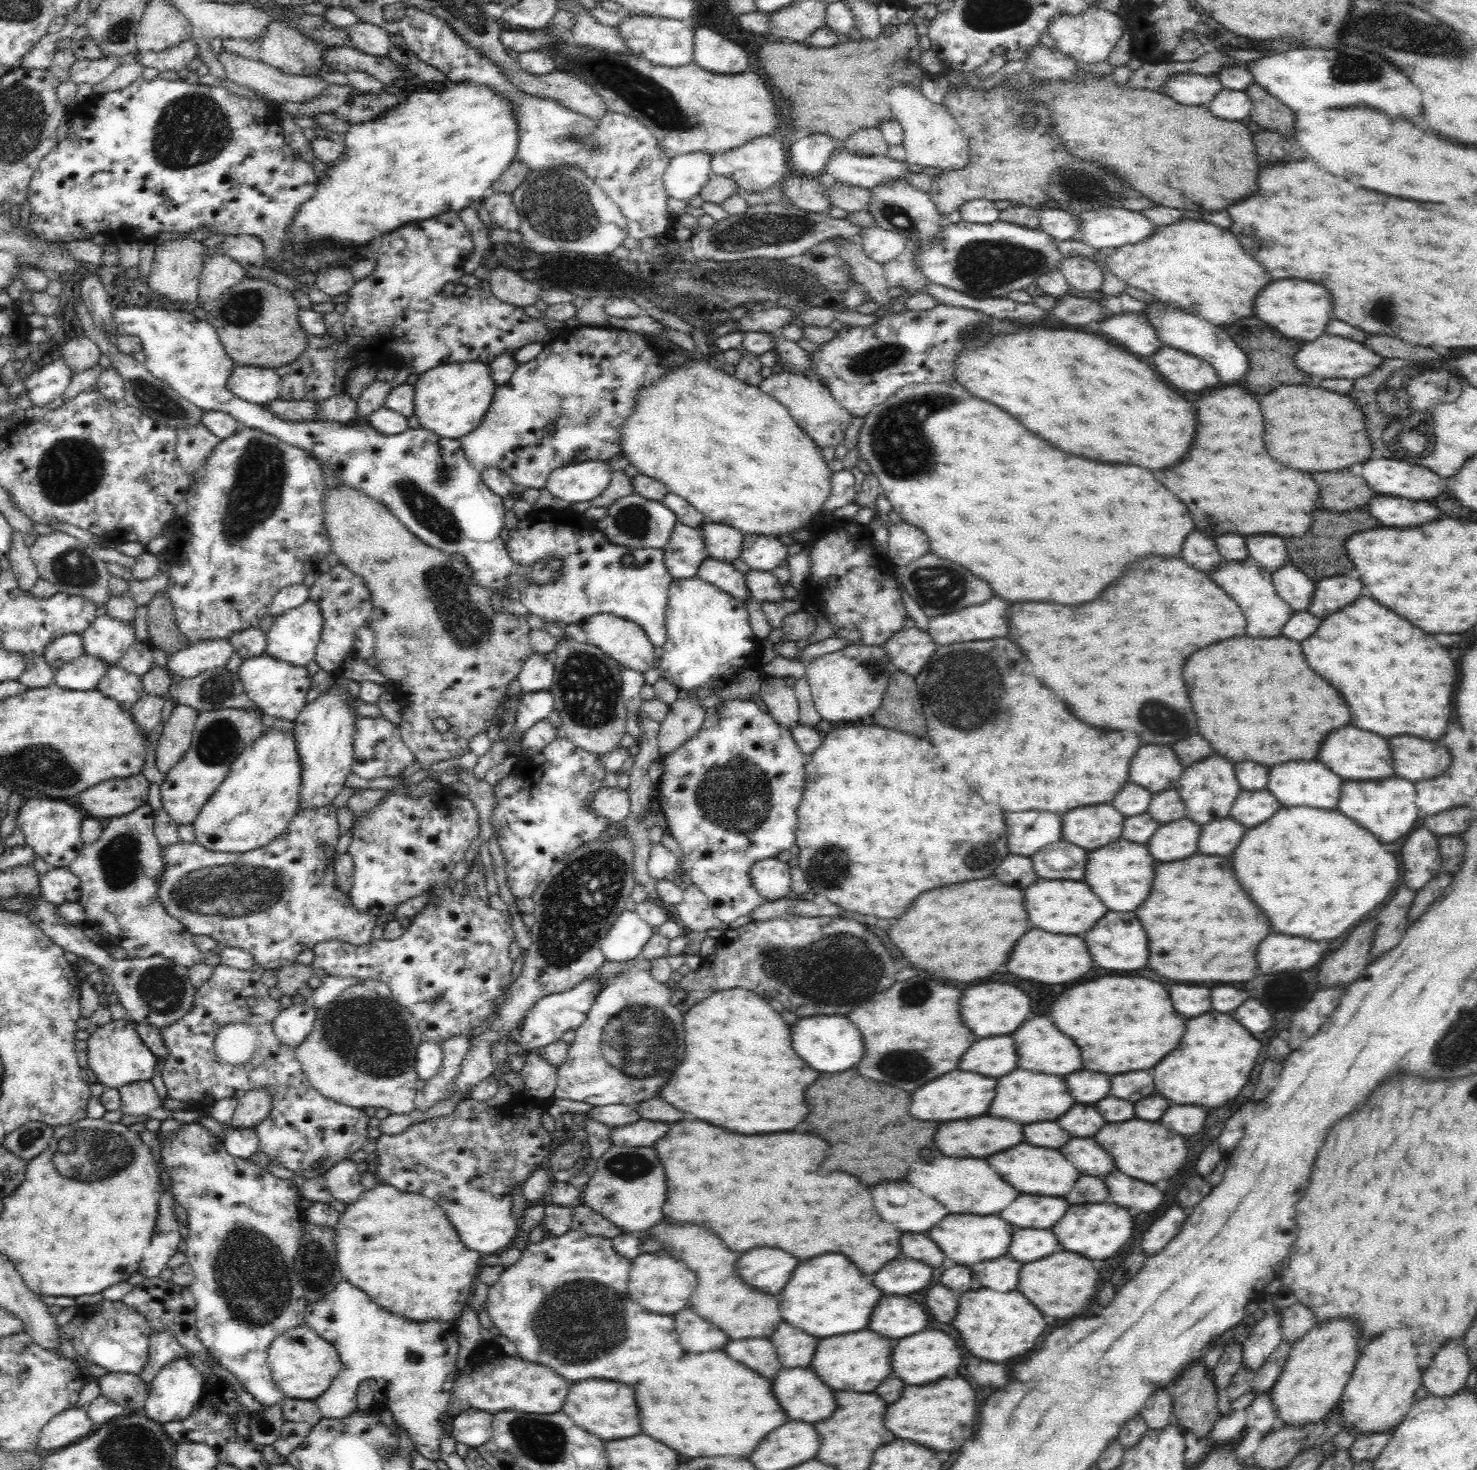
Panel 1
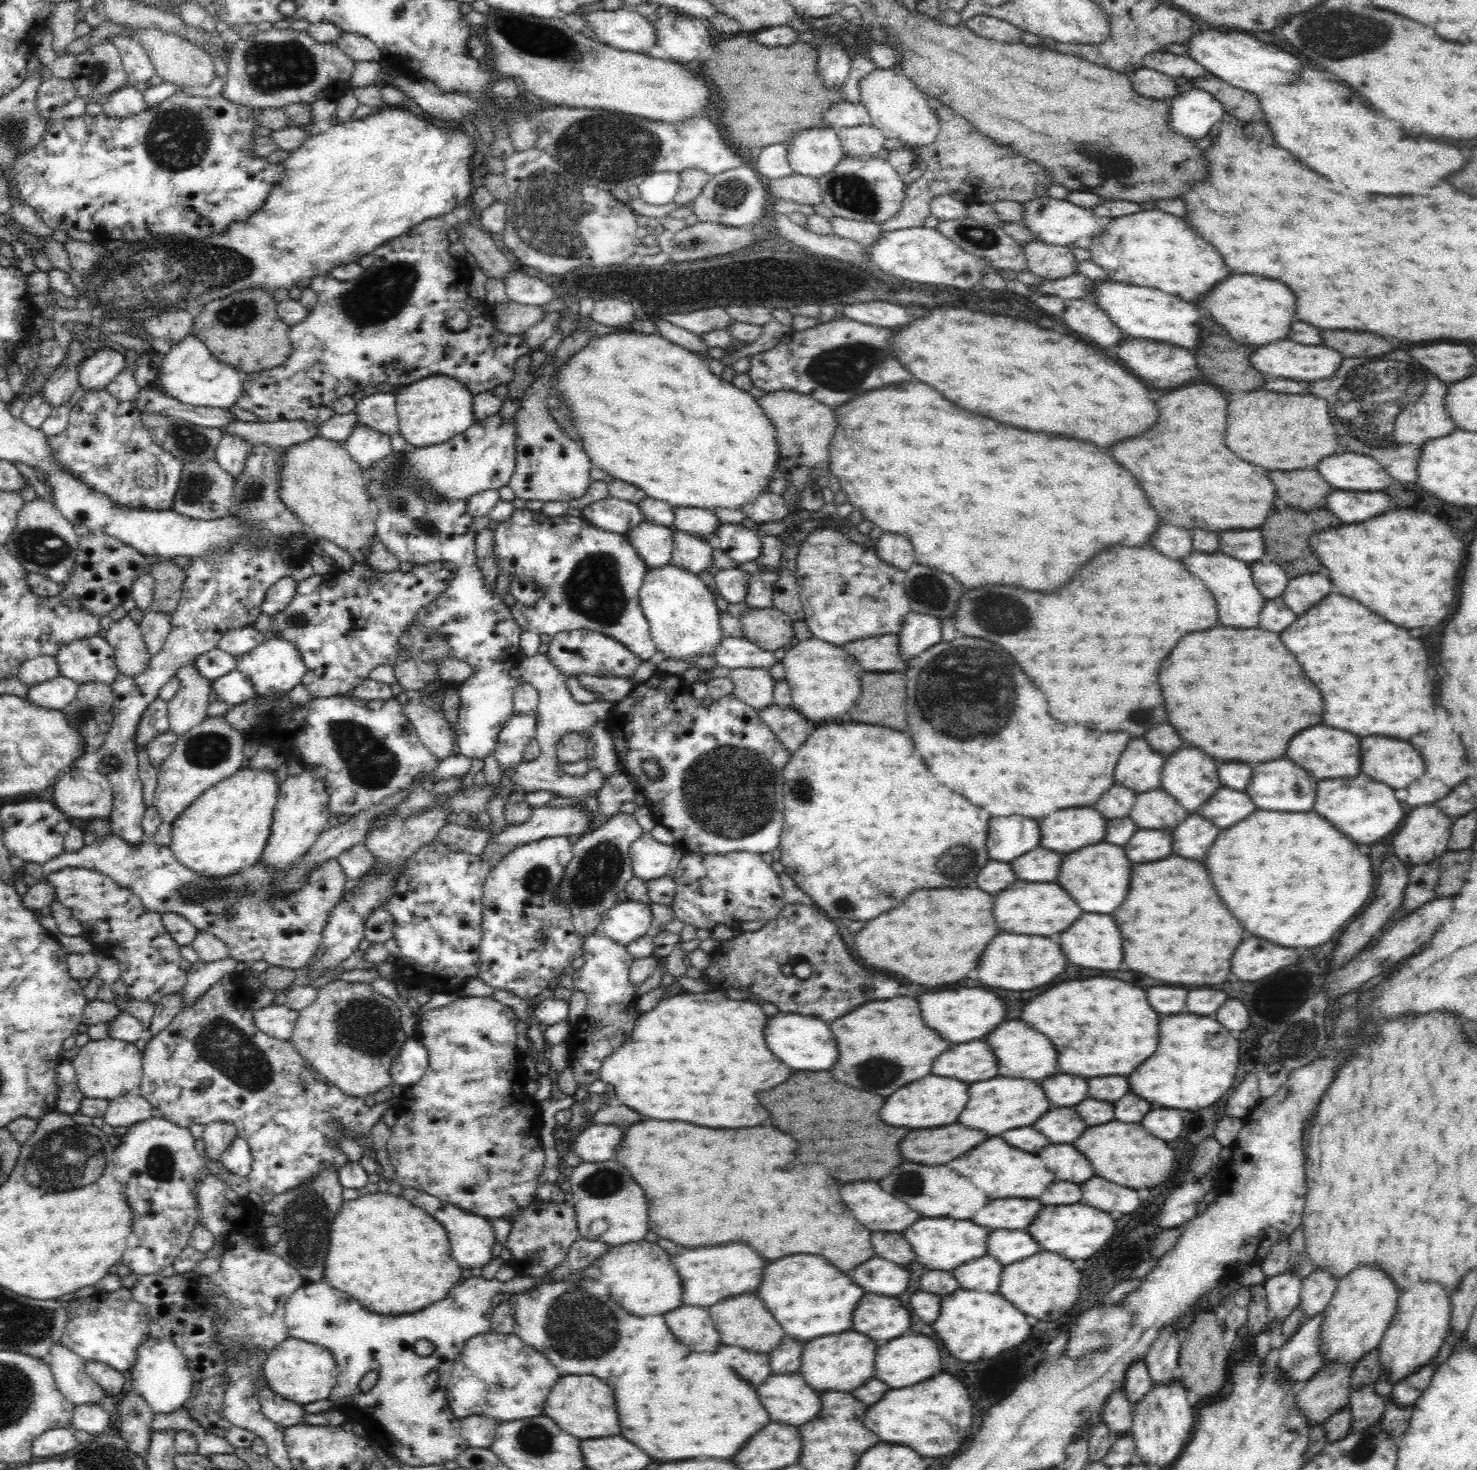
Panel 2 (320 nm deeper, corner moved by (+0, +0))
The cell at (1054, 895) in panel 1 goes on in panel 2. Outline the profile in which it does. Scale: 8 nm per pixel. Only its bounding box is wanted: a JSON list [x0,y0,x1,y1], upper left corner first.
[994,880,1082,936]

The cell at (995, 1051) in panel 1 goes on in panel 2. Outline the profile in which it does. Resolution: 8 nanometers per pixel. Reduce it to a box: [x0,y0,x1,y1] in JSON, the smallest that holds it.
[930,1042,996,1082]

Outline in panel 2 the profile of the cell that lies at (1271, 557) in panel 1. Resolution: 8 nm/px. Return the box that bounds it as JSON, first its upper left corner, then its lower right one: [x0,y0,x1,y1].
[1217,530,1265,564]

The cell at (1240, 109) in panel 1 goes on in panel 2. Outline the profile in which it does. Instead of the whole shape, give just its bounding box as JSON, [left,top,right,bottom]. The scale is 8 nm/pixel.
[1168,88,1225,140]

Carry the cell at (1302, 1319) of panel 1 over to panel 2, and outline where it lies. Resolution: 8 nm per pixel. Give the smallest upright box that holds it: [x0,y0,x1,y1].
[1299,1267,1337,1317]

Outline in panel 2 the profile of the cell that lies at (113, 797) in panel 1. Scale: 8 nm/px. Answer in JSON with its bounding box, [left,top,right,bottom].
[51,768,113,821]

